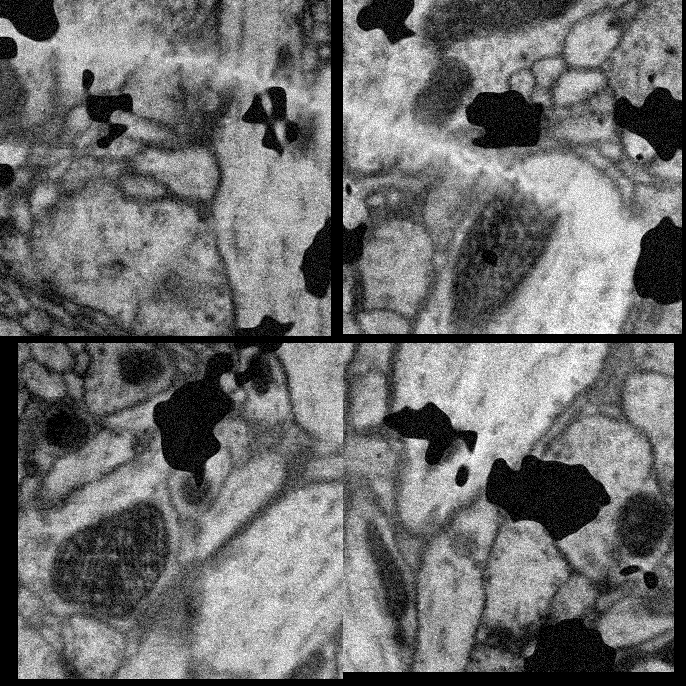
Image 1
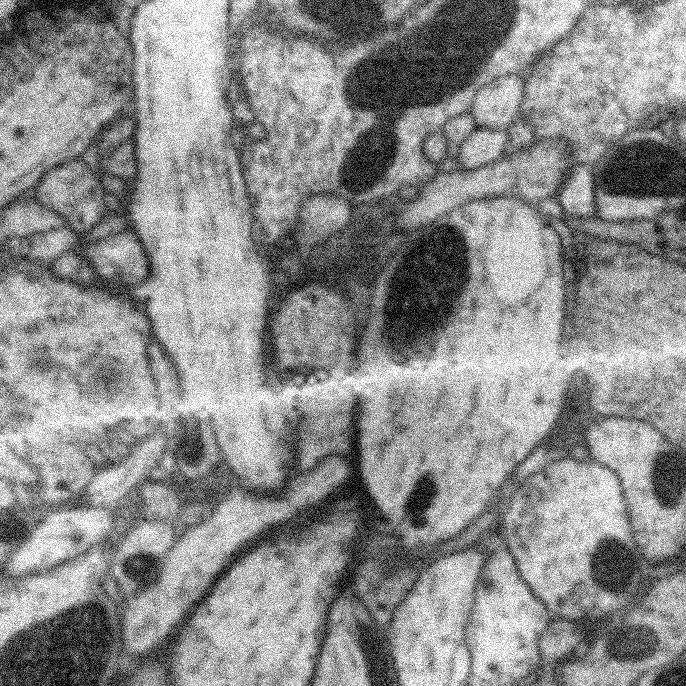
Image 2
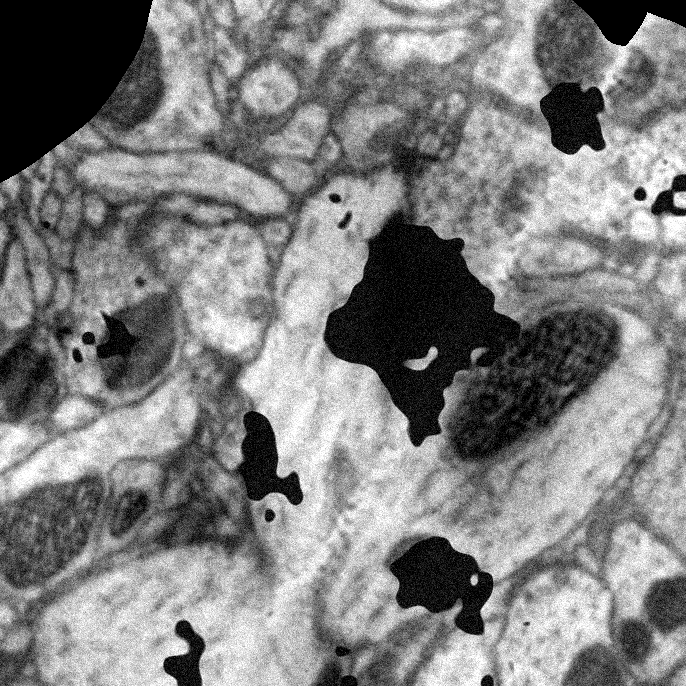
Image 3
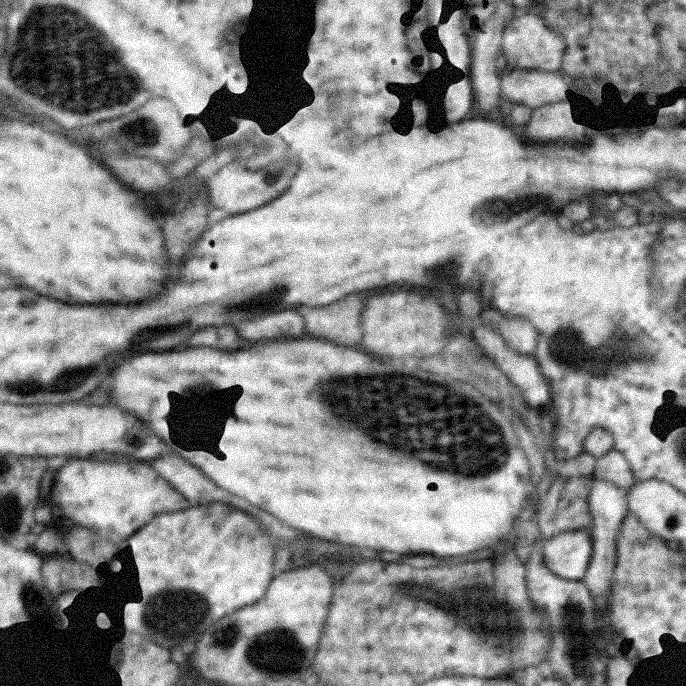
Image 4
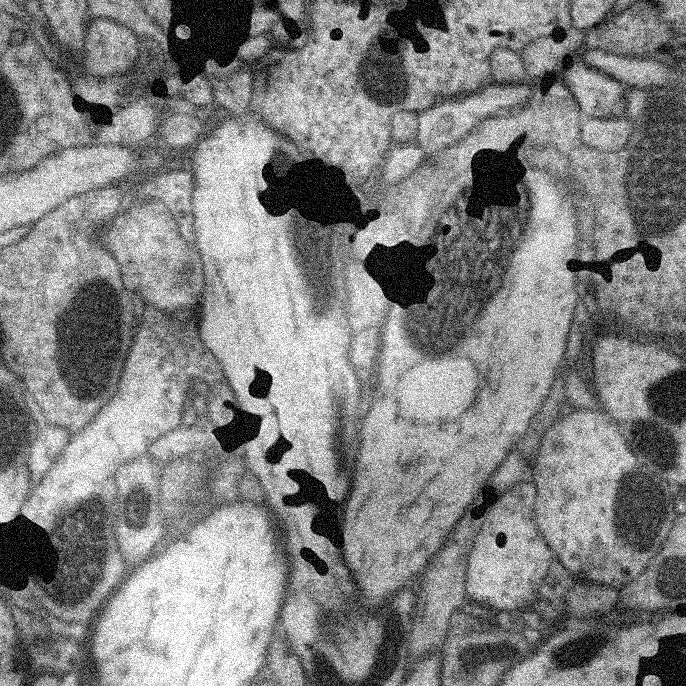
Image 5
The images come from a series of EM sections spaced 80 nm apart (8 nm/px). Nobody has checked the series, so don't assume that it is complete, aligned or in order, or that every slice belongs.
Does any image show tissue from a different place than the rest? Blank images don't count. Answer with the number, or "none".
none

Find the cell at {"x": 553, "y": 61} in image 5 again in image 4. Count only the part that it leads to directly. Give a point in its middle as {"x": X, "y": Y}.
{"x": 613, "y": 468}

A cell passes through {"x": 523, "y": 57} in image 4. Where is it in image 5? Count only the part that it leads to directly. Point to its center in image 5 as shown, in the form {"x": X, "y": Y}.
{"x": 112, "y": 49}

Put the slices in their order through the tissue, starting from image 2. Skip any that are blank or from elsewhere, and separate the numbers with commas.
2, 1, 4, 3, 5

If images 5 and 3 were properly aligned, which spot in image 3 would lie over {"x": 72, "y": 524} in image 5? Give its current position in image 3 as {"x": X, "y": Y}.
{"x": 53, "y": 504}

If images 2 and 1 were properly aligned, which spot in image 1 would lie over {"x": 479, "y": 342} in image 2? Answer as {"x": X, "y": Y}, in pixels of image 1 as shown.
{"x": 554, "y": 287}

